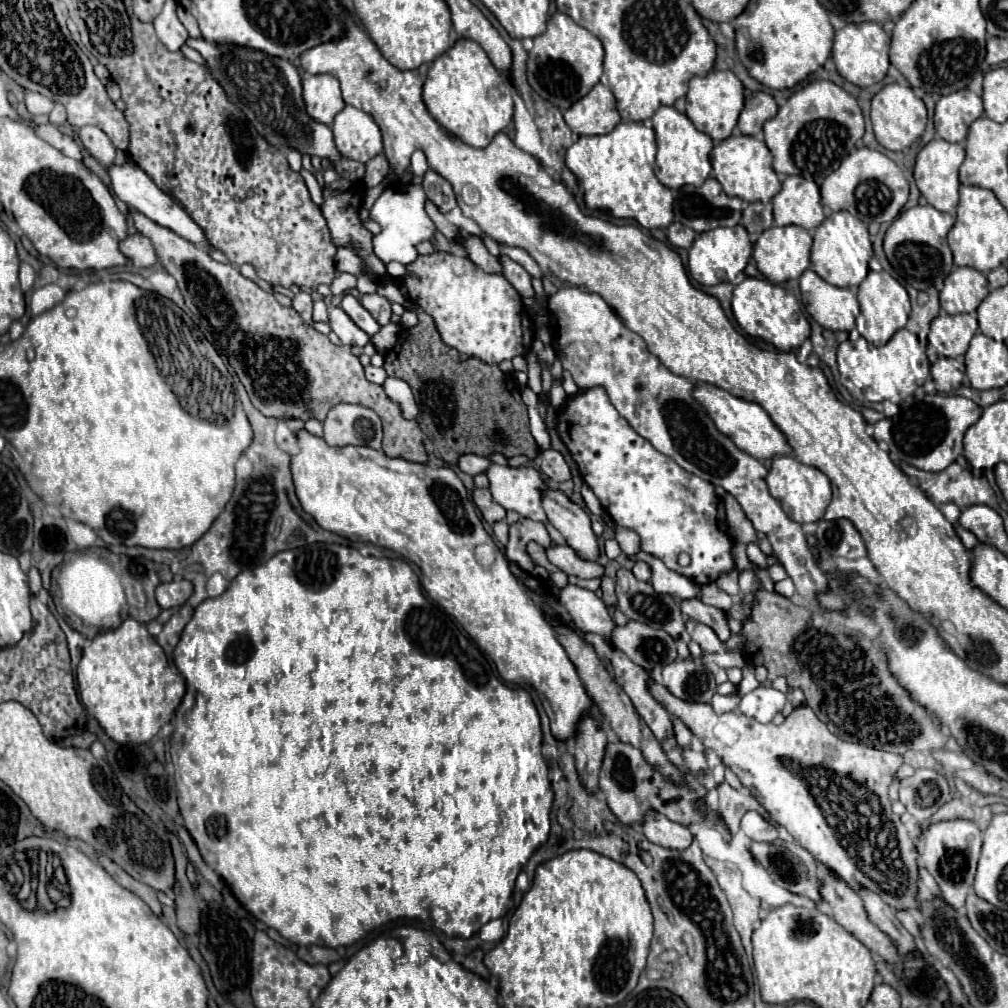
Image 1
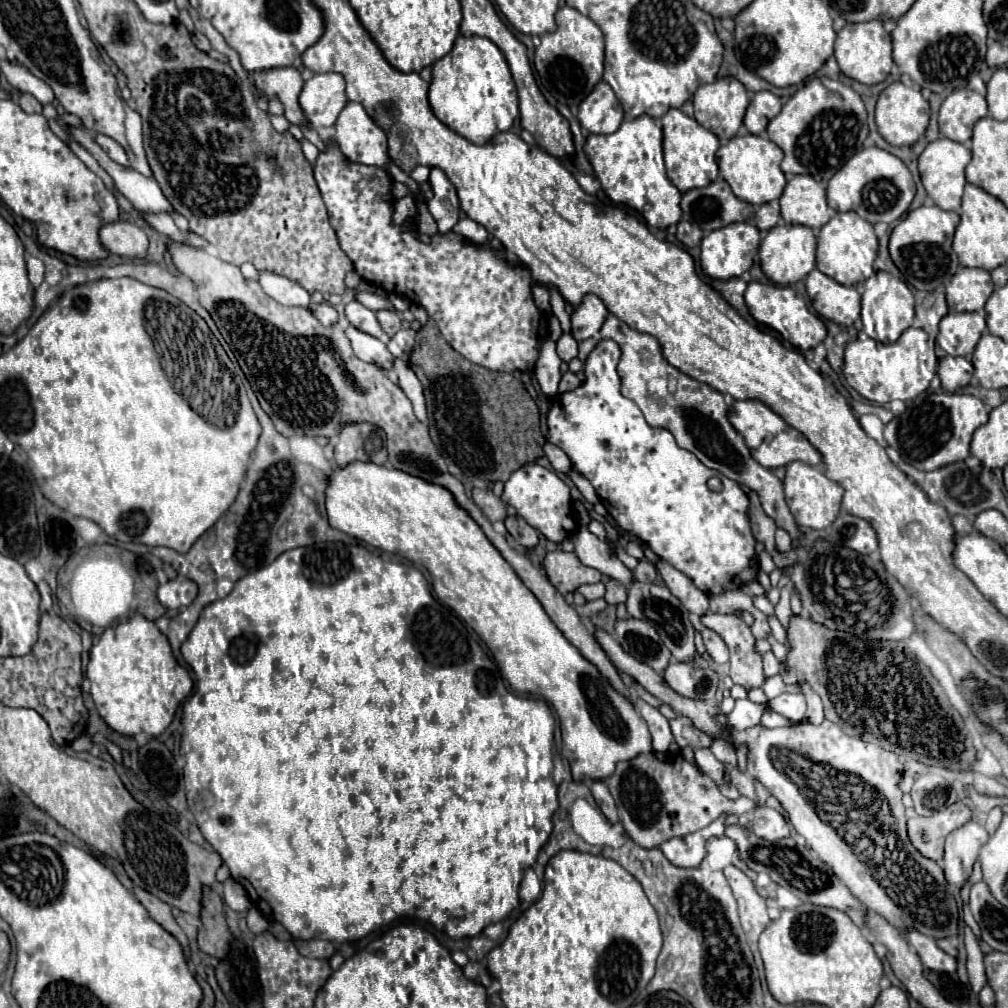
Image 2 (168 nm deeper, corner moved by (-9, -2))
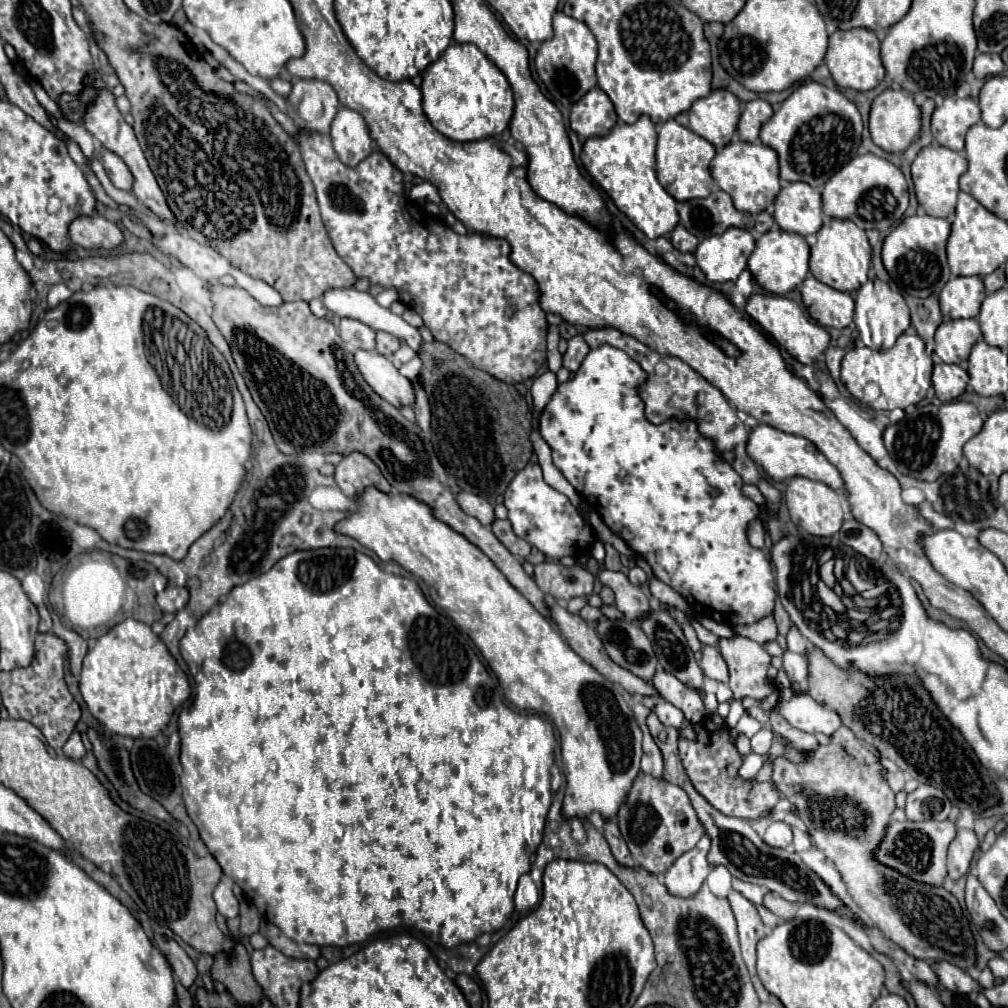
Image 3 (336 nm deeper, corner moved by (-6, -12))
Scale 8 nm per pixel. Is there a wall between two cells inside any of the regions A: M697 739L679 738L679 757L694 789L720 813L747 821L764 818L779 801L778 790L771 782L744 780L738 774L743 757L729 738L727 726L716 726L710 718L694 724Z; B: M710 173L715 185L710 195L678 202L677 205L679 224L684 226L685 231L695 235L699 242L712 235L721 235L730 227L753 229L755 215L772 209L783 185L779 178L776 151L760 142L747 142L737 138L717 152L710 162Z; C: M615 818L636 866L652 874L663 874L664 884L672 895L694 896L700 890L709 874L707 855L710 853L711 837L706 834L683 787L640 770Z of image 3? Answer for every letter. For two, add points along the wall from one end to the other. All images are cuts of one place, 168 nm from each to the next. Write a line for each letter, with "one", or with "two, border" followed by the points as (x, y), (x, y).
A: one
B: two, border (715, 187), (723, 190), (739, 210), (749, 212), (754, 216)
C: two, border (705, 834), (691, 848), (680, 854), (667, 867), (664, 874)

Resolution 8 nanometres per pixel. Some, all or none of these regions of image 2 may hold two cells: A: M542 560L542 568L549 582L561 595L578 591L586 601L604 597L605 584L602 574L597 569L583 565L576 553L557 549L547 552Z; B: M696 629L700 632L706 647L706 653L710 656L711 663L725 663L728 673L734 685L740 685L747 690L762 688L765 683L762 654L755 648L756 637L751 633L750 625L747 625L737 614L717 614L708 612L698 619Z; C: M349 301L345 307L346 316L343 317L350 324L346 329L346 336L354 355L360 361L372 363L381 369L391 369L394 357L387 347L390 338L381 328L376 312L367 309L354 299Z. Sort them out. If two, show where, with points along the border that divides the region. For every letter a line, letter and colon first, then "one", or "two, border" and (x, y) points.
A: two, border (603, 581), (582, 584), (577, 590)
B: two, border (698, 623), (702, 623), (713, 630), (724, 642), (729, 652), (728, 666)
C: two, border (350, 326), (376, 336), (386, 343)

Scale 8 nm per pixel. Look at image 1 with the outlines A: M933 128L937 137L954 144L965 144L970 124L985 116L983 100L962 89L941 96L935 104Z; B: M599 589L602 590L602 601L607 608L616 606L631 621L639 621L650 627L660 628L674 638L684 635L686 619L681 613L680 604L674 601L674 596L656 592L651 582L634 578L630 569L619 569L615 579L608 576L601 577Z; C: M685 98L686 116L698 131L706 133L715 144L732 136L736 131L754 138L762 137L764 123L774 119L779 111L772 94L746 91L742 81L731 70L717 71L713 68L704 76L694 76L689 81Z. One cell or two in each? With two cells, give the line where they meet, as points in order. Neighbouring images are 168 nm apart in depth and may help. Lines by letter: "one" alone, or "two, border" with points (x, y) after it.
A: one
B: two, border (614, 579), (615, 593), (616, 606)
C: two, border (746, 91), (744, 93), (743, 107), (737, 119), (736, 130)

